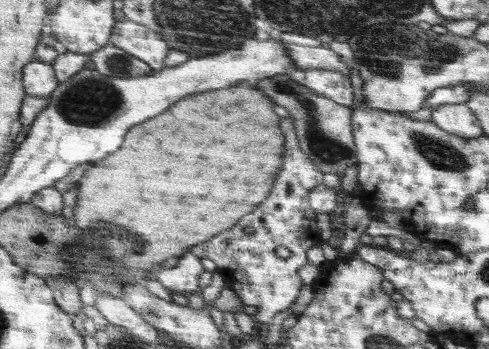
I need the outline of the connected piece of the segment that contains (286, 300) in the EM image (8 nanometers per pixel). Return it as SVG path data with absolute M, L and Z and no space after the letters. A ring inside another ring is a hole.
M288 118L283 120L283 130L287 130L287 162L283 164L283 172L278 174L277 182L272 186L270 194L251 214L246 214L247 218L241 218L238 224L223 234L216 234L209 241L195 245L190 252L199 258L209 258L217 265L216 271L224 277L224 284L227 288L234 290L238 294L242 303L247 306L255 306L258 311L252 317L256 327L263 329L268 326L275 326L275 318L283 314L283 310L291 310L299 298L303 298L303 290L307 290L307 278L303 278L303 266L307 266L307 250L319 247L323 240L323 230L319 229L319 212L315 212L310 207L309 196L311 190L327 182L327 174L319 171L313 160L305 155L299 142L297 142L297 130L294 122ZM277 246L285 246L291 252L291 257L281 258L275 253Z

